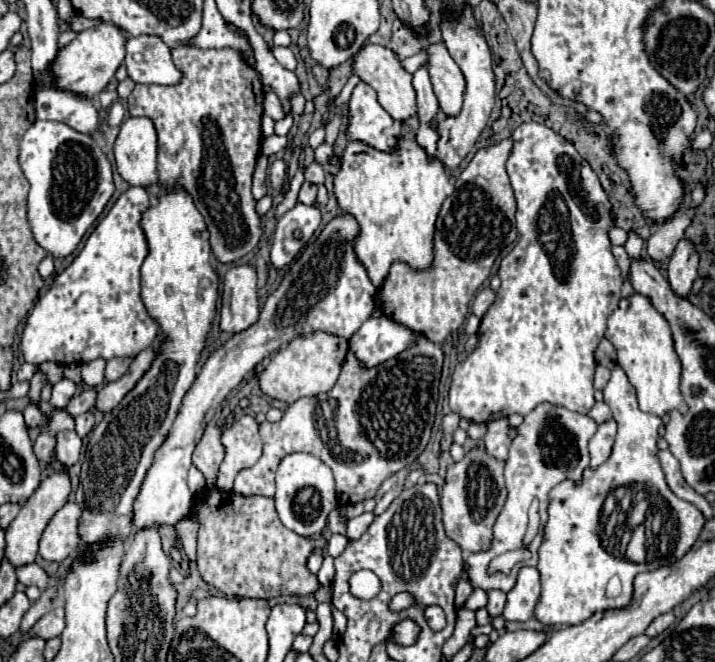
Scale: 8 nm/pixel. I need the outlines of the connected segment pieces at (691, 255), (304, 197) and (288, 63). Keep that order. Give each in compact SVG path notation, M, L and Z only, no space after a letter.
M681 238L671 262L669 262L669 284L679 296L687 296L695 278L697 278L697 268L699 268L699 254L695 252L695 244L691 240Z
M303 182L301 192L299 192L299 202L301 204L315 204L315 208L319 208L319 202L317 202L317 186L315 184L309 184L309 182Z
M275 46L275 48L273 48L273 52L275 52L275 56L279 58L279 64L281 64L281 66L285 66L287 70L295 70L297 60L295 60L295 56L293 56L293 52L291 52L289 48Z

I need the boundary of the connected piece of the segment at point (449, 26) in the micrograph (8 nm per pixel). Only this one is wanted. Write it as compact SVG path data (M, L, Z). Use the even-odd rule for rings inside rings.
M469 6L463 10L459 20L445 20L441 24L445 46L467 80L465 102L463 102L461 114L455 118L447 116L437 126L437 130L439 130L439 156L441 156L439 160L443 162L443 166L447 170L459 168L459 164L465 160L469 150L475 146L481 130L485 128L485 124L489 120L493 100L495 100L495 78L493 78L493 68L491 68L491 54L489 54L489 46L487 46L485 38L479 32L479 24L481 24L479 18L473 16L473 10Z

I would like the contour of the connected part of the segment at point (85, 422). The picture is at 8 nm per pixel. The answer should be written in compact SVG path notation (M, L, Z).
M85 412L85 414L81 414L81 416L75 418L75 432L77 432L81 438L85 438L85 436L91 432L93 424L95 424L93 414L91 414L91 412Z

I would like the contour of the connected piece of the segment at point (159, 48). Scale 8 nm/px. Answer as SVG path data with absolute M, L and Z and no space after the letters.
M137 36L127 40L125 66L129 78L139 84L179 84L183 72L171 60L171 48L159 36Z

